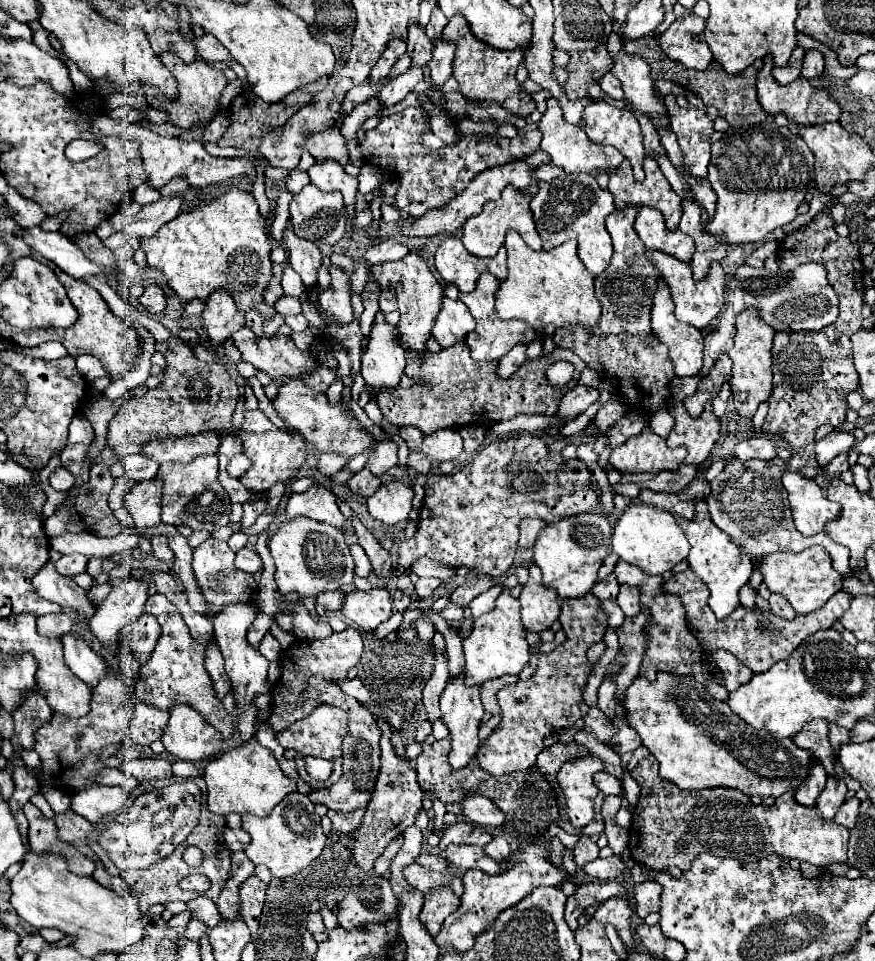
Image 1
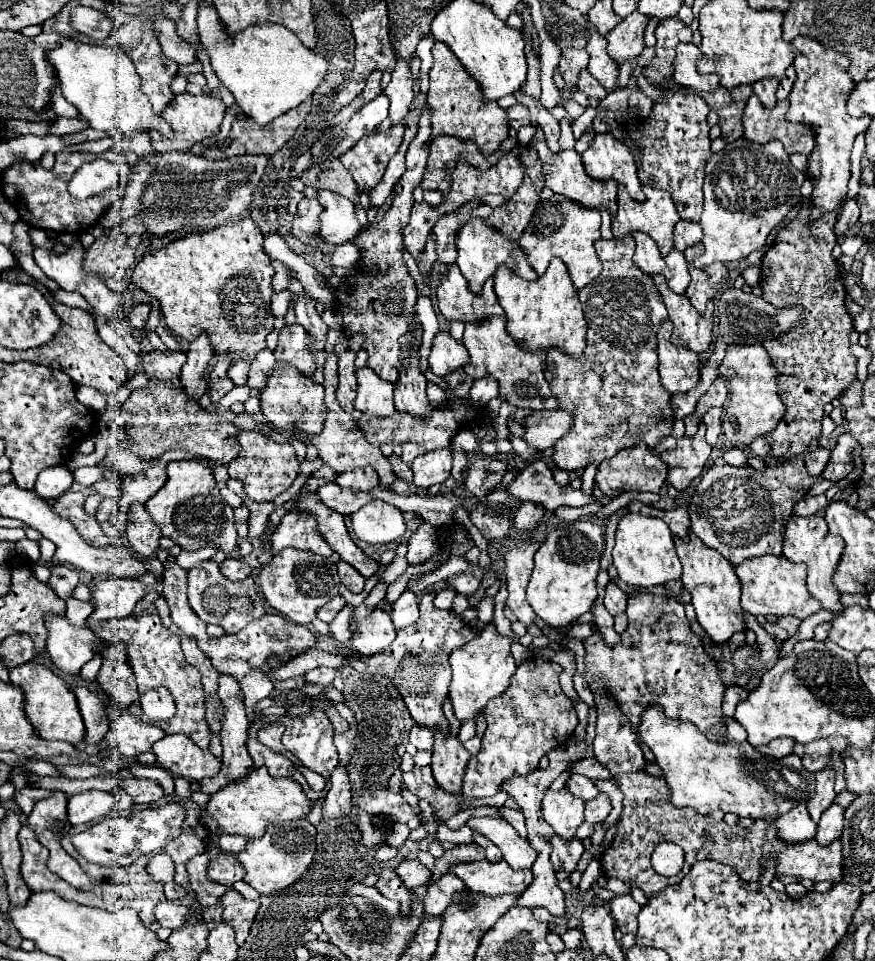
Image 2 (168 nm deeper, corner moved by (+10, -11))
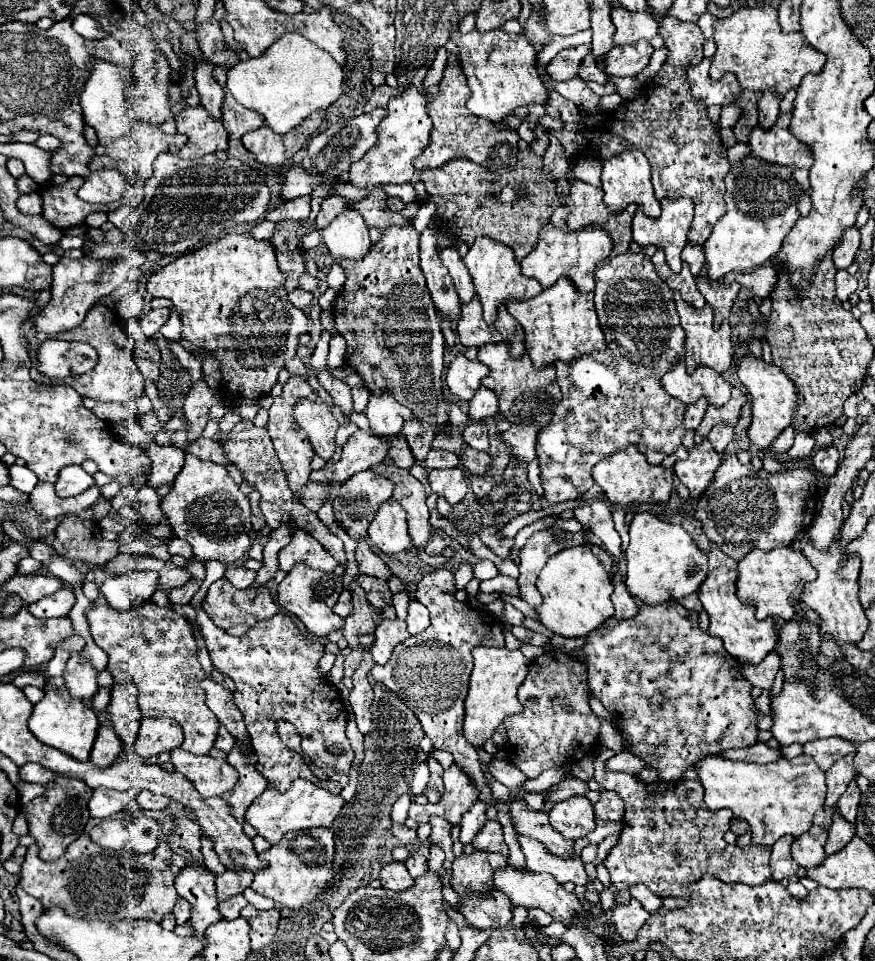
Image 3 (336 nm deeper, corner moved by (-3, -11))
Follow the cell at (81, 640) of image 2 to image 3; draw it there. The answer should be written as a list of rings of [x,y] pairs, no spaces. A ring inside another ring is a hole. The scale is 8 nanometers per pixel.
[[[71,655],[71,659],[67,661],[67,669],[63,671],[65,687],[71,697],[91,701],[93,695],[99,691],[95,677],[97,671],[81,655]]]

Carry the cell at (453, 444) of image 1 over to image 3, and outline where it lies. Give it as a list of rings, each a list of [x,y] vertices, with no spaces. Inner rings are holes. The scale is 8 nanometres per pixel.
[[[461,467],[455,469],[431,469],[429,471],[429,485],[433,493],[447,499],[449,505],[457,505],[463,501],[467,493],[467,479]]]

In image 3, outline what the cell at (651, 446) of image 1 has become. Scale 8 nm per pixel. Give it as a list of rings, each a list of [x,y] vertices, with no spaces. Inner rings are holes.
[[[627,447],[603,459],[593,469],[593,479],[601,487],[605,499],[615,507],[631,507],[635,503],[667,503],[673,491],[673,471],[661,465],[651,465],[637,451],[637,447]]]

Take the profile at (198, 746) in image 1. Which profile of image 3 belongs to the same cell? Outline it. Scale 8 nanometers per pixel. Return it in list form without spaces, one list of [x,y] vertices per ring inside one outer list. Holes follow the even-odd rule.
[[[177,747],[171,751],[171,763],[175,765],[175,771],[185,775],[203,797],[223,795],[237,783],[237,771],[225,759],[191,755]]]

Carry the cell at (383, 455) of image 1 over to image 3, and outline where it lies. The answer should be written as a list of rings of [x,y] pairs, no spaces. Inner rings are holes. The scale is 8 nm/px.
[[[361,471],[349,477],[333,499],[337,523],[351,535],[351,539],[365,539],[375,511],[379,511],[381,503],[391,499],[391,493],[393,483],[373,471]]]

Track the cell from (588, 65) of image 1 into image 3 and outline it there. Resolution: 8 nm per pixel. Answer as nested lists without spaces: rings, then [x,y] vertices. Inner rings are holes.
[[[579,45],[579,47],[569,47],[559,51],[551,63],[547,65],[547,73],[551,75],[553,81],[567,81],[571,77],[577,77],[577,69],[579,63],[583,61],[583,57],[589,53],[589,45]]]

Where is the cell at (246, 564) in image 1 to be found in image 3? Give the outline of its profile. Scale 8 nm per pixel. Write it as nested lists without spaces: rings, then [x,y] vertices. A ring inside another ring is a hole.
[[[229,567],[225,571],[225,579],[229,583],[233,583],[233,587],[237,587],[237,589],[247,589],[255,581],[255,577],[257,577],[257,573],[249,571],[245,567]]]

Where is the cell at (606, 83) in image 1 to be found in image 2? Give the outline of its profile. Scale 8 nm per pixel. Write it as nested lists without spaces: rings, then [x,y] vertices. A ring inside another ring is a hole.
[[[582,71],[580,79],[578,79],[578,89],[580,89],[582,93],[586,93],[588,97],[598,99],[598,101],[606,99],[606,95],[608,95],[608,91],[606,91],[606,89],[604,89],[588,71]]]

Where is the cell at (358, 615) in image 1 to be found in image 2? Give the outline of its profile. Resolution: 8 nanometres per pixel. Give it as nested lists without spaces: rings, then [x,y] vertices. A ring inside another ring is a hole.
[[[376,607],[370,617],[358,619],[358,629],[350,637],[350,645],[362,655],[374,655],[386,649],[394,641],[394,637],[396,629],[390,615]]]

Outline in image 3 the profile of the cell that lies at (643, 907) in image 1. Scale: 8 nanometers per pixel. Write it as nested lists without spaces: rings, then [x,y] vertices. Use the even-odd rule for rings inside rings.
[[[631,899],[629,905],[617,905],[611,913],[611,925],[621,941],[633,941],[647,919],[649,913],[641,907],[637,899]]]

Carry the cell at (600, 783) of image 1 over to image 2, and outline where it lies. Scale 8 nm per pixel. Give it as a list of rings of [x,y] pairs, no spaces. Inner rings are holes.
[[[572,775],[566,781],[566,787],[568,787],[568,791],[572,791],[576,797],[580,797],[584,801],[590,801],[590,799],[594,799],[600,793],[596,789],[596,785],[588,777],[584,777],[584,775]]]

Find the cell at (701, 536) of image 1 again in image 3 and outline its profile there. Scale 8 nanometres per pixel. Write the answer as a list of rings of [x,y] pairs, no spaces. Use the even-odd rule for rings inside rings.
[[[717,545],[711,547],[707,553],[709,557],[709,575],[705,583],[699,589],[699,599],[705,607],[705,611],[711,617],[709,635],[719,637],[727,649],[729,655],[733,655],[739,663],[747,665],[759,665],[769,653],[775,651],[777,645],[777,633],[775,633],[775,621],[773,619],[755,619],[755,609],[743,605],[737,599],[735,593],[735,579],[737,579],[737,561],[729,559]]]

